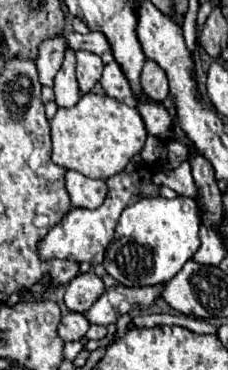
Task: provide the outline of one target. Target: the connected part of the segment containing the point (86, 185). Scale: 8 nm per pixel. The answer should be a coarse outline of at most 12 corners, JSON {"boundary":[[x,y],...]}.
{"boundary":[[77,171],[65,173],[73,207],[97,209],[107,195],[105,181]]}

